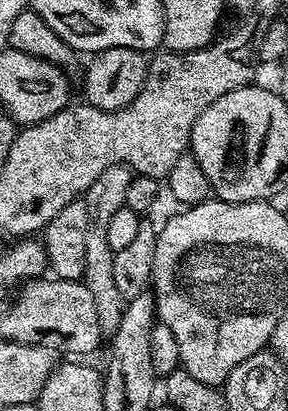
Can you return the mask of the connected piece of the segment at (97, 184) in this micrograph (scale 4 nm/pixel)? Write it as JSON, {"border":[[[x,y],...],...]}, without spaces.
{"border":[[[127,165],[106,167],[94,183],[85,191],[83,201],[86,203],[86,259],[84,260],[84,286],[94,295],[94,307],[98,311],[98,327],[105,334],[116,332],[118,323],[122,323],[125,300],[118,295],[118,287],[114,283],[114,253],[106,239],[106,227],[110,218],[118,212],[118,207],[124,205],[126,191],[130,188],[134,174]]]}

